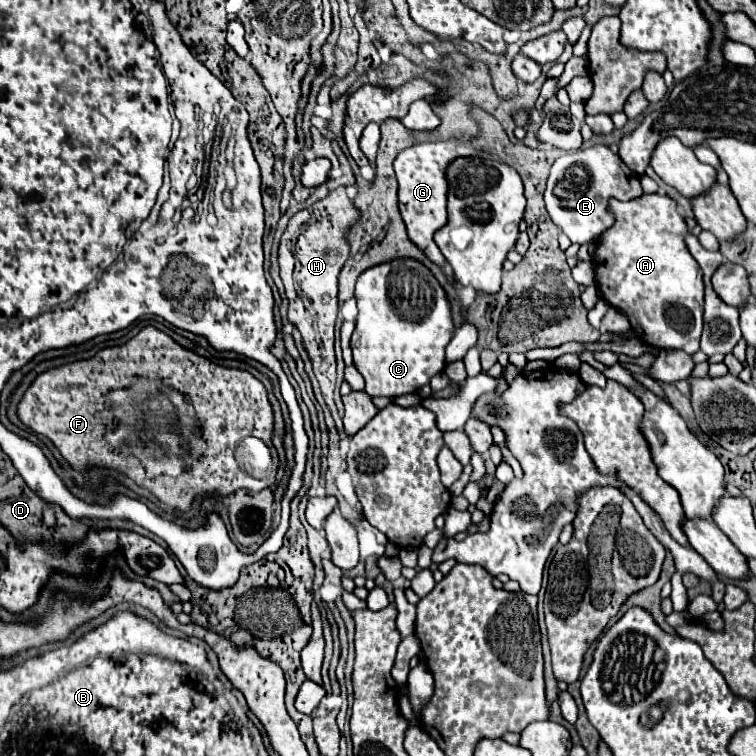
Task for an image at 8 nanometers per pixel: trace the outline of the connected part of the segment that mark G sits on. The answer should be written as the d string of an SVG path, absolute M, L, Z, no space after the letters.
M451 139L451 141L439 141L439 143L423 143L423 145L405 149L397 155L393 165L397 181L399 181L399 209L407 225L409 239L415 245L419 245L427 253L427 257L435 261L437 265L447 265L445 257L441 255L439 247L433 241L433 233L447 223L445 167L455 157L471 157L471 155L475 155L475 149L467 141Z

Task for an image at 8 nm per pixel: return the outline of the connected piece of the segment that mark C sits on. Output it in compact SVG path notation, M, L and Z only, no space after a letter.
M393 259L391 263L379 263L379 267L369 267L367 271L363 271L363 275L359 275L357 279L357 289L355 289L355 299L357 299L357 307L359 307L359 315L357 315L357 327L353 331L353 337L351 337L351 349L353 349L353 361L355 361L355 367L357 371L365 377L365 391L371 395L371 397L377 397L377 395L405 395L405 393L415 393L419 391L421 387L429 385L431 377L439 375L445 371L447 363L445 363L445 347L449 345L451 337L453 337L453 331L455 331L455 325L453 325L453 315L451 315L451 301L445 293L445 289L441 287L441 283L435 279L435 275L417 259Z

